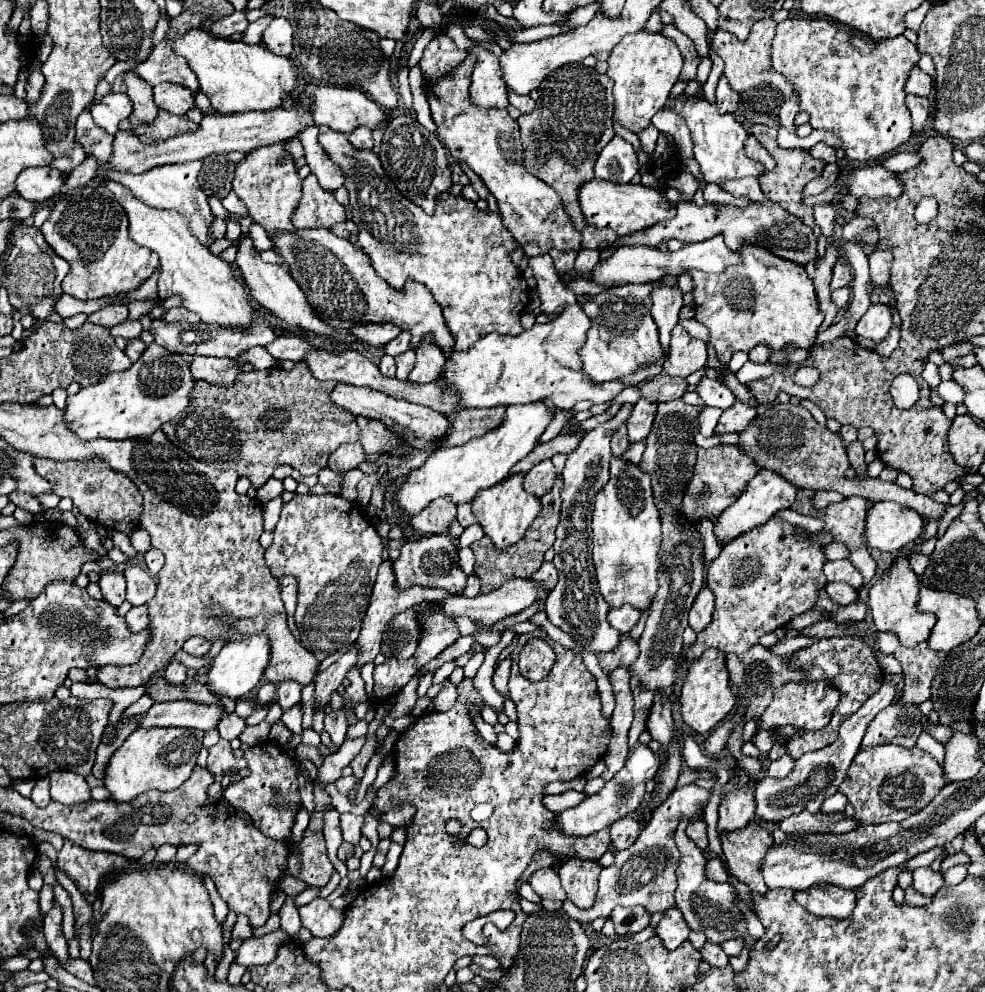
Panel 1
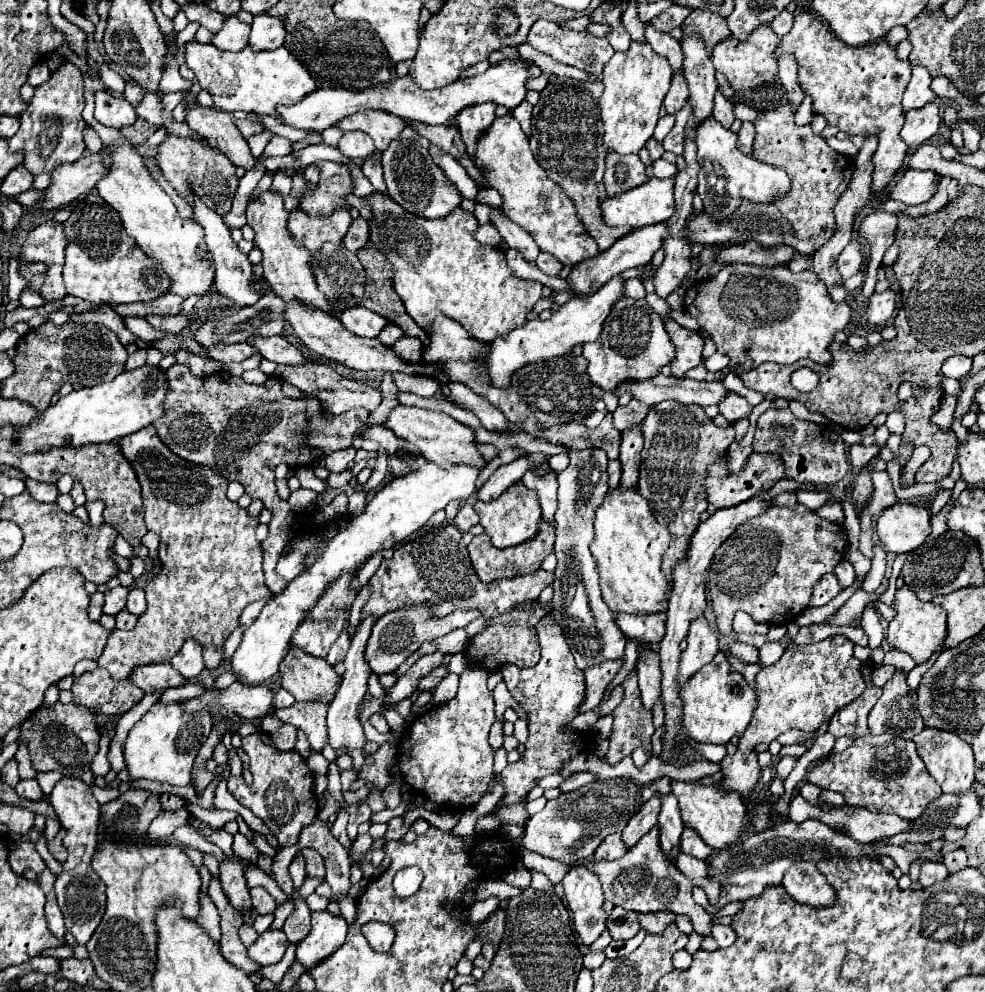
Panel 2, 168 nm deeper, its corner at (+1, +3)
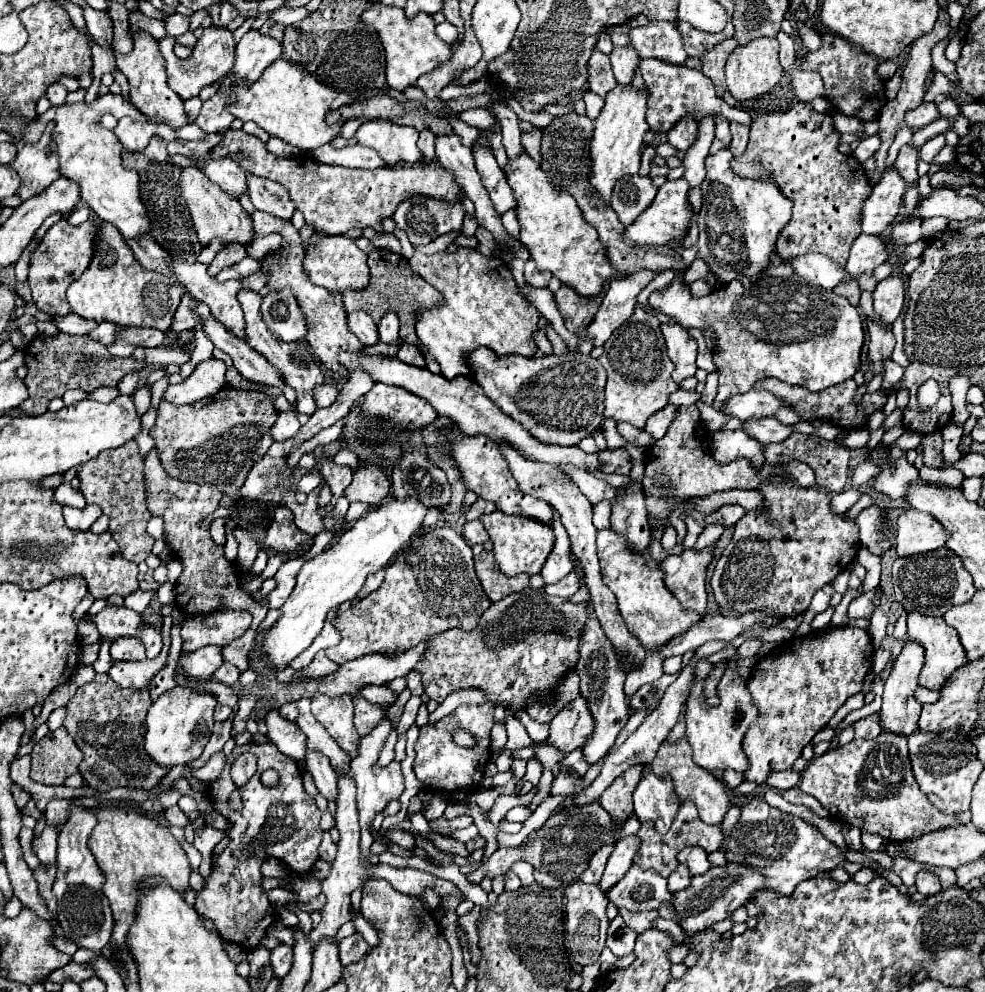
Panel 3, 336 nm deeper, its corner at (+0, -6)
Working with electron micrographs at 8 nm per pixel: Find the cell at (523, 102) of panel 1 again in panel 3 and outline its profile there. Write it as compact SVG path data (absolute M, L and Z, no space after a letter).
M530 131L530 133L522 135L522 145L524 145L526 153L534 161L540 161L540 141L542 141L542 133L540 131Z

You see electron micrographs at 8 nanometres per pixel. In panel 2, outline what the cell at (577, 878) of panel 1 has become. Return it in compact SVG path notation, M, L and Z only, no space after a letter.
M573 866L563 878L567 908L573 912L573 924L583 944L593 944L605 930L601 882L585 868Z

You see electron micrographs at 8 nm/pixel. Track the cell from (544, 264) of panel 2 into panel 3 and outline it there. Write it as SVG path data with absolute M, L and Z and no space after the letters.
M526 261L526 269L524 269L524 279L528 285L532 287L548 287L548 281L550 281L550 273L538 273L534 261Z

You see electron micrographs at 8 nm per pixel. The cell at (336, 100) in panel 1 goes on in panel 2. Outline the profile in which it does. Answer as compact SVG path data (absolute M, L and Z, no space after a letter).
M365 110L361 114L343 118L341 122L337 122L337 126L343 132L361 130L361 132L369 134L375 142L375 148L379 152L383 152L391 140L399 138L399 132L403 130L405 122L401 118L393 118L393 114L385 114L383 110Z

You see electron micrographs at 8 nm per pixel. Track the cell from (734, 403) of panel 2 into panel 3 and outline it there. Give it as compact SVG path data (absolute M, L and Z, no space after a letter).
M766 417L766 419L758 419L758 421L744 421L744 431L758 439L760 443L782 443L786 441L786 437L790 437L792 427L790 425L782 425L776 417Z

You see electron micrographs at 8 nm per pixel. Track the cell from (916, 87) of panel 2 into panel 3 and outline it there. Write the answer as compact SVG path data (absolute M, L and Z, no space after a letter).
M922 103L920 107L916 107L916 109L906 113L906 123L912 129L922 129L922 127L930 125L932 121L936 121L938 117L940 117L940 113L938 113L934 103Z

